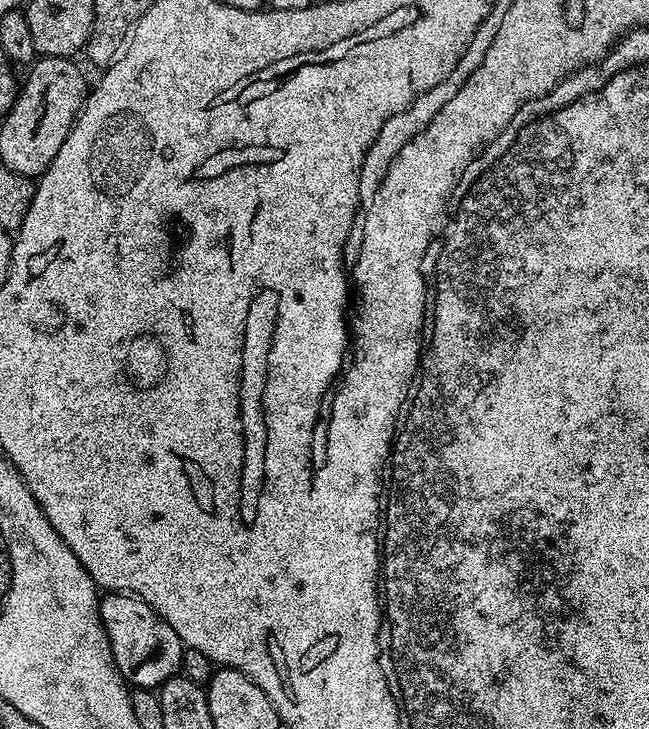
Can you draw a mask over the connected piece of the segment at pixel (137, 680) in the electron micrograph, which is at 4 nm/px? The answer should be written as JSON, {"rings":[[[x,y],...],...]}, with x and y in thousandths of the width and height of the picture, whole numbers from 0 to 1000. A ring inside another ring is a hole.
{"rings":[[[166,812],[154,826],[154,846],[186,927],[205,945],[245,945],[279,920],[285,886],[268,864],[213,818]]]}

